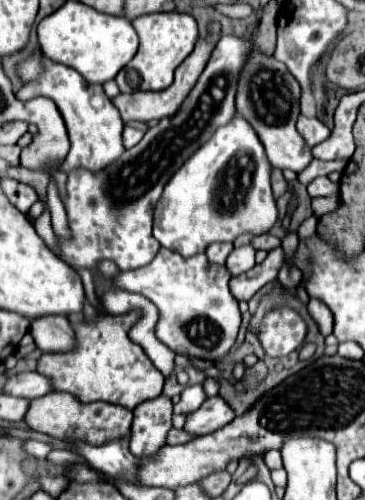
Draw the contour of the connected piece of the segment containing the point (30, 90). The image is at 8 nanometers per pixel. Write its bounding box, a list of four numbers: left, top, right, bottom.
[17,59,125,171]

